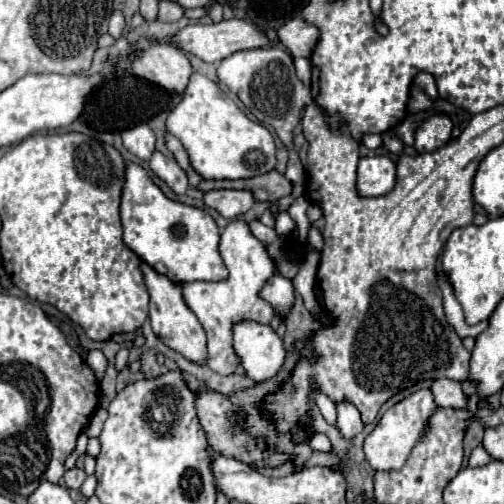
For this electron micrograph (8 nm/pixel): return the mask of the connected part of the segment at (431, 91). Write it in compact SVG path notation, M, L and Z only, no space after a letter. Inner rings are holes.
M418 73L418 77L414 79L414 85L424 91L432 101L438 99L438 91L436 91L436 83L434 83L434 77L428 75L428 73Z

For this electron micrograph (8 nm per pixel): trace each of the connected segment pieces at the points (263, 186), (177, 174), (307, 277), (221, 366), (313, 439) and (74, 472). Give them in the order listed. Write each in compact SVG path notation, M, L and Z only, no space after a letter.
M268 171L264 175L252 177L252 179L244 179L244 181L200 181L198 189L200 191L212 191L212 189L248 189L252 191L256 201L268 201L274 203L280 197L290 195L292 185L290 181L276 173L276 171Z
M154 151L152 159L150 159L150 169L154 171L154 175L158 175L174 193L182 195L188 187L188 179L186 173L180 169L180 165L176 163L174 157L170 155L162 155L160 151Z
M308 251L306 257L300 263L300 271L294 277L294 289L298 295L302 295L306 309L312 313L312 317L316 319L320 315L320 303L312 291L314 287L314 279L316 279L316 269L320 263L320 253L318 251Z
M232 221L220 237L220 255L230 271L226 281L218 283L206 283L206 281L194 281L184 283L182 293L186 305L192 309L192 313L202 323L206 337L208 337L208 357L206 365L218 373L218 375L230 375L240 365L238 355L232 347L232 325L240 321L256 321L262 325L270 325L274 317L274 309L268 301L260 297L260 289L264 283L276 273L274 259L268 255L268 249L262 241L258 241L252 233L246 221Z
M312 433L310 439L308 439L308 445L310 445L314 451L322 451L322 453L332 451L332 445L330 445L328 437L324 437L322 433Z
M78 467L64 473L64 485L68 489L80 489L84 479L86 479L86 473L84 473L84 469L78 469Z

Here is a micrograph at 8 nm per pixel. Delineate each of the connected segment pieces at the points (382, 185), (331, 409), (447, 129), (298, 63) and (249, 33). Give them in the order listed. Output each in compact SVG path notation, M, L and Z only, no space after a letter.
M364 157L356 171L356 191L360 197L378 197L390 193L396 183L396 165L384 157Z
M310 379L310 391L312 391L312 397L314 397L318 409L322 411L324 419L326 419L330 425L334 425L334 423L336 423L336 407L334 407L334 403L318 389L318 385L314 383L314 379Z
M434 115L428 121L424 121L416 131L414 147L420 153L436 151L450 141L450 133L452 133L452 121L444 115Z
M296 57L294 67L296 67L296 75L304 83L304 87L310 87L310 61L304 57Z
M230 19L230 21L222 21L222 23L210 23L210 25L202 25L202 23L196 23L196 25L186 25L184 29L176 31L168 43L180 47L182 51L186 53L192 53L196 57L200 57L202 61L208 61L208 63L216 63L216 61L222 61L224 57L236 53L236 51L242 51L242 49L254 49L254 47L272 47L274 43L262 33L258 31L252 23L246 23L242 19Z

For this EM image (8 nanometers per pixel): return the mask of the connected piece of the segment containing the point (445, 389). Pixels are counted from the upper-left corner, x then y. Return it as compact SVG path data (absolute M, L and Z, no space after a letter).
M436 379L430 385L430 391L434 395L434 401L438 407L454 407L464 409L466 397L462 391L462 385L454 379Z

